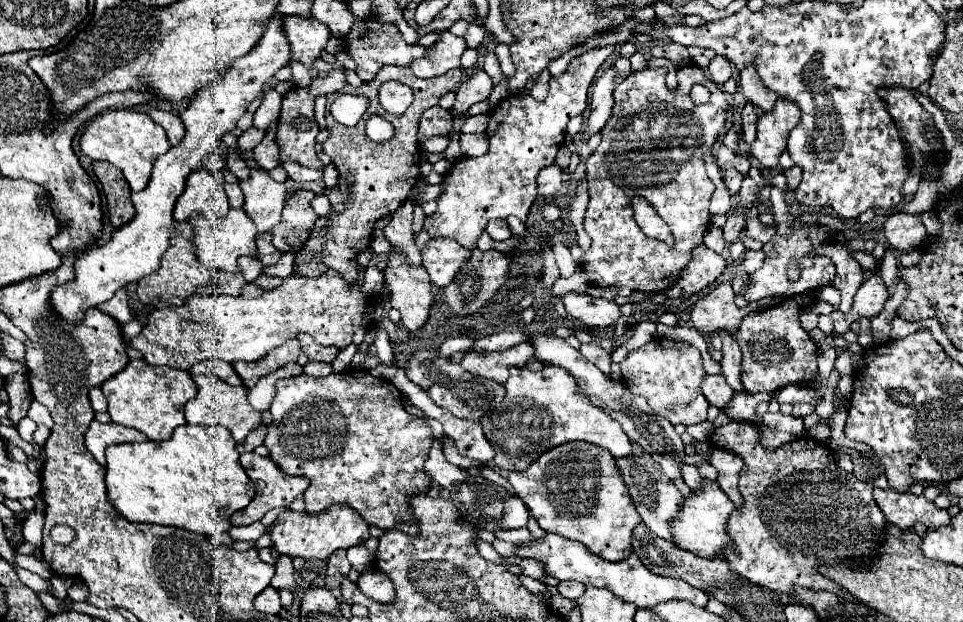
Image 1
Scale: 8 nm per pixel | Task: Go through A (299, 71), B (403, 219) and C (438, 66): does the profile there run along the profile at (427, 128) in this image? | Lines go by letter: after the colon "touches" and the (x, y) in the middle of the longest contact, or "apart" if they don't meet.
A: apart
B: apart
C: apart

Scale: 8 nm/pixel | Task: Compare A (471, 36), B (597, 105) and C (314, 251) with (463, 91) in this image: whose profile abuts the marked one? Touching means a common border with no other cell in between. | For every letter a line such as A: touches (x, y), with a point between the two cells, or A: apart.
A: apart
B: apart
C: touches (461, 83)

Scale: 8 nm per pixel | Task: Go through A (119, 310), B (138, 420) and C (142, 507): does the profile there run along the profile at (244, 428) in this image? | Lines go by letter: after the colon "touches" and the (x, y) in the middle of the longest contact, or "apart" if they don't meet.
A: apart
B: touches (191, 399)
C: touches (216, 424)

